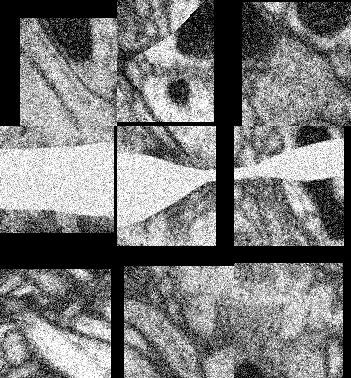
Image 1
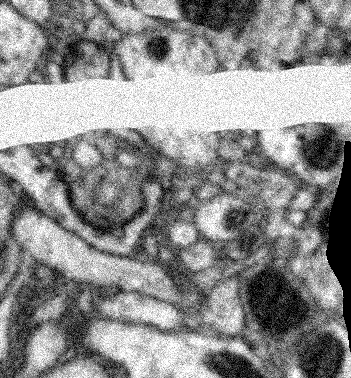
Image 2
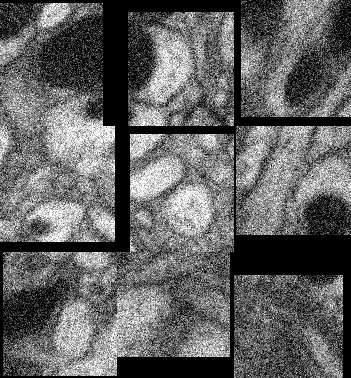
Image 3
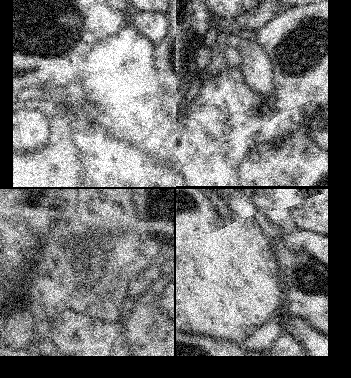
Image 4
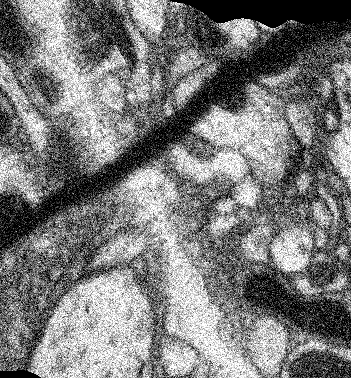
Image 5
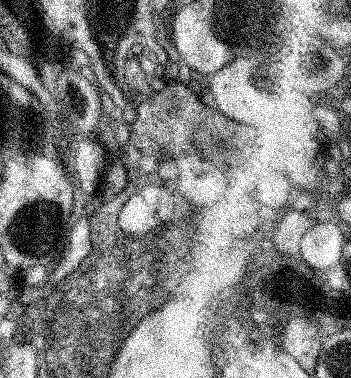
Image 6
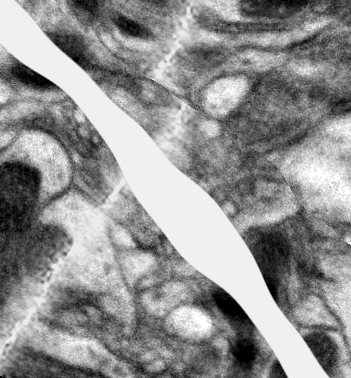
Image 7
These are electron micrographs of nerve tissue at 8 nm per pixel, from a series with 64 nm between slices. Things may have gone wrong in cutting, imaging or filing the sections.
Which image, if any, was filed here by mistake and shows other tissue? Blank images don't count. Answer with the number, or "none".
4

